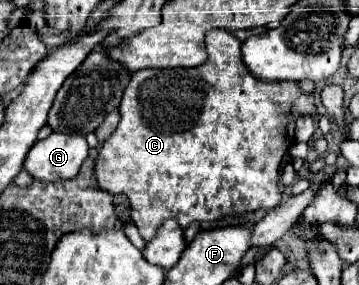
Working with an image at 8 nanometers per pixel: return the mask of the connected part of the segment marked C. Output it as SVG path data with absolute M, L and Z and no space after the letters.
M212 29L206 35L206 49L208 49L208 61L200 67L186 67L186 69L142 69L132 75L130 85L124 91L122 103L120 103L120 123L116 131L108 137L108 141L102 145L100 155L96 159L94 175L100 191L106 193L124 193L130 199L132 207L132 221L138 227L144 241L152 241L158 227L166 219L176 219L184 229L194 221L214 221L222 215L242 215L246 211L254 211L258 207L274 209L280 203L280 165L288 153L288 149L296 143L296 121L304 115L314 115L314 93L306 93L298 83L294 81L260 81L258 77L252 77L248 73L248 67L242 63L242 43L226 29Z

